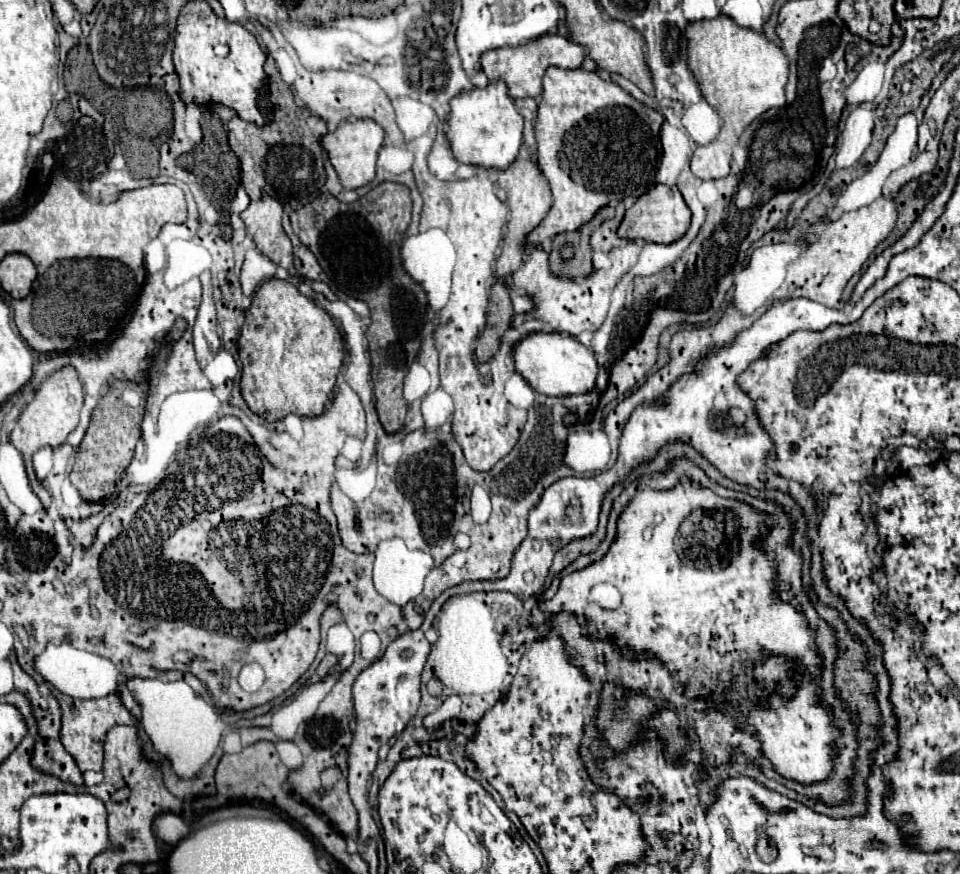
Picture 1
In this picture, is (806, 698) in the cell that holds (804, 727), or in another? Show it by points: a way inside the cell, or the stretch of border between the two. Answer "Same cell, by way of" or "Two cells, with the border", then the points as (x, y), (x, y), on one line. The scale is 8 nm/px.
Same cell, by way of (803, 727), (794, 716)

